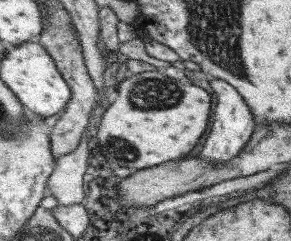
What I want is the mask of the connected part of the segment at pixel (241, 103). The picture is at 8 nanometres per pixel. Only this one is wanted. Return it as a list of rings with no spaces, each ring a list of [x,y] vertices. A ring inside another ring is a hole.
[[[209,78],[209,85],[214,92],[214,108],[212,108],[212,124],[210,132],[204,140],[204,145],[200,148],[198,156],[204,164],[217,165],[230,160],[238,154],[239,150],[250,140],[250,136],[255,127],[250,108],[247,107],[245,100],[238,94],[238,91],[230,86],[225,80]]]

